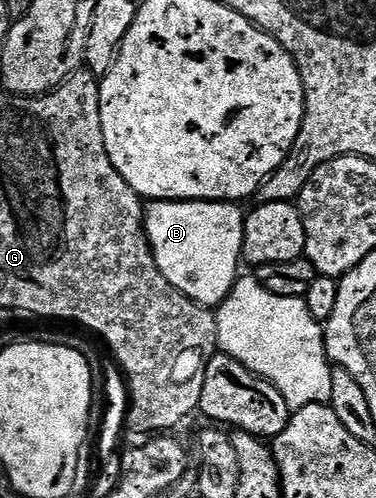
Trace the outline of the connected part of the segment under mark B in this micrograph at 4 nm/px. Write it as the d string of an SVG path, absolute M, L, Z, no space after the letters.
M151 201L146 204L143 229L151 246L157 267L185 297L197 301L202 307L218 308L229 297L235 280L241 274L239 263L243 259L244 212L238 211L231 201Z

